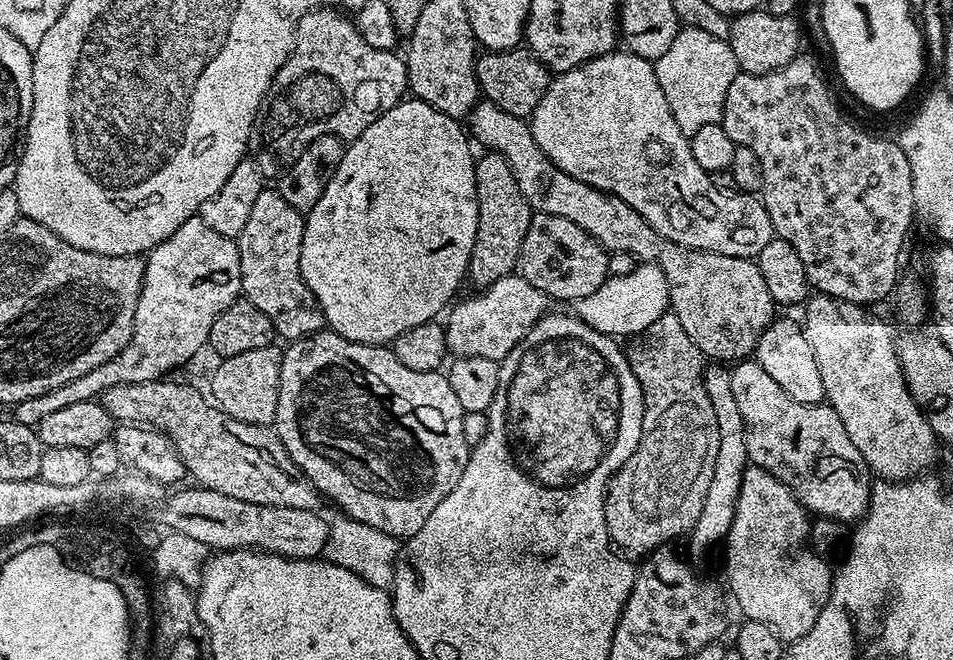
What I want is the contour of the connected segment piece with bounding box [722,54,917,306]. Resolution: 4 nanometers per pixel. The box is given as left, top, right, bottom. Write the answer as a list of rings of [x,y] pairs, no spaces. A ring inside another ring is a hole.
[[[807,54],[796,56],[786,66],[770,74],[750,74],[739,71],[726,92],[722,123],[726,134],[730,134],[730,138],[736,145],[754,150],[754,154],[758,154],[758,162],[762,162],[762,182],[764,183],[762,199],[764,209],[770,214],[770,227],[779,239],[790,242],[790,246],[798,250],[798,258],[802,258],[802,266],[806,266],[806,278],[809,285],[817,293],[833,296],[835,300],[845,300],[851,304],[873,306],[872,304],[886,299],[887,296],[889,299],[898,284],[896,275],[900,272],[900,251],[903,250],[904,239],[912,228],[912,216],[917,215],[910,162],[904,151],[900,149],[899,143],[895,139],[887,140],[884,136],[871,136],[866,129],[859,128],[836,105],[836,100],[832,97],[832,88],[824,81],[824,72],[820,69],[819,62]]]

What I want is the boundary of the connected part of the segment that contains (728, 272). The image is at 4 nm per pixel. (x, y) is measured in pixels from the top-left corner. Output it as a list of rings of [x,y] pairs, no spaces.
[[[481,99],[472,109],[470,123],[472,123],[471,135],[477,145],[481,144],[481,149],[496,152],[510,161],[514,182],[518,182],[518,190],[522,190],[522,194],[528,199],[528,205],[531,206],[533,213],[541,212],[554,214],[558,218],[570,218],[574,226],[582,226],[582,230],[586,230],[586,234],[598,240],[609,253],[625,252],[635,256],[637,261],[658,265],[668,279],[670,311],[676,315],[678,322],[682,322],[682,330],[690,334],[690,342],[694,342],[694,346],[698,346],[700,353],[709,361],[739,362],[755,353],[758,338],[772,324],[778,312],[778,306],[772,301],[772,295],[766,286],[766,278],[762,278],[762,270],[756,265],[755,259],[687,248],[681,244],[675,244],[673,240],[667,240],[665,236],[660,236],[650,226],[650,222],[646,222],[642,214],[638,214],[638,210],[622,202],[622,198],[598,190],[558,170],[558,166],[554,166],[554,162],[546,158],[538,142],[534,142],[534,134],[529,121],[514,114],[506,114],[506,110],[494,106],[494,102]]]

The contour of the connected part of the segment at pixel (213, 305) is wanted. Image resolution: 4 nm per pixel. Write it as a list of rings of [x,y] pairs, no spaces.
[[[193,218],[182,222],[170,238],[166,238],[147,253],[144,260],[144,281],[138,294],[138,310],[134,310],[134,330],[130,334],[130,342],[117,356],[110,358],[98,370],[90,370],[90,374],[82,374],[82,378],[74,378],[68,384],[58,386],[46,394],[36,396],[33,400],[23,400],[15,405],[14,419],[19,424],[38,426],[46,414],[54,414],[54,410],[62,410],[62,406],[71,406],[79,400],[95,400],[103,397],[110,386],[118,386],[126,382],[150,382],[167,377],[171,368],[187,362],[191,356],[205,351],[210,338],[210,326],[214,326],[214,318],[226,310],[234,301],[241,299],[240,283],[242,282],[242,266],[240,265],[240,246],[233,237],[218,234],[218,230],[210,230],[206,222]]]

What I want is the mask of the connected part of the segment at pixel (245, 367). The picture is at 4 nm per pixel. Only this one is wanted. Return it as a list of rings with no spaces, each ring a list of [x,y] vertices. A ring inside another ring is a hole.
[[[275,343],[270,346],[262,346],[262,350],[246,350],[246,354],[234,354],[225,356],[219,361],[220,365],[212,372],[211,399],[217,408],[220,408],[230,418],[238,418],[247,424],[271,425],[276,418],[278,410],[278,382],[282,370],[283,351]]]

